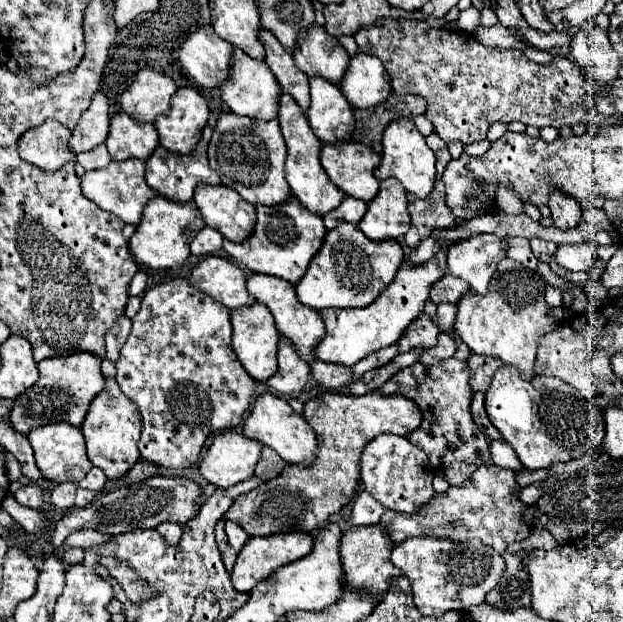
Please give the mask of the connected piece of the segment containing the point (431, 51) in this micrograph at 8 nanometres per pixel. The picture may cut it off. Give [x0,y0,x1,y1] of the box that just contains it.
[354,18,605,144]

